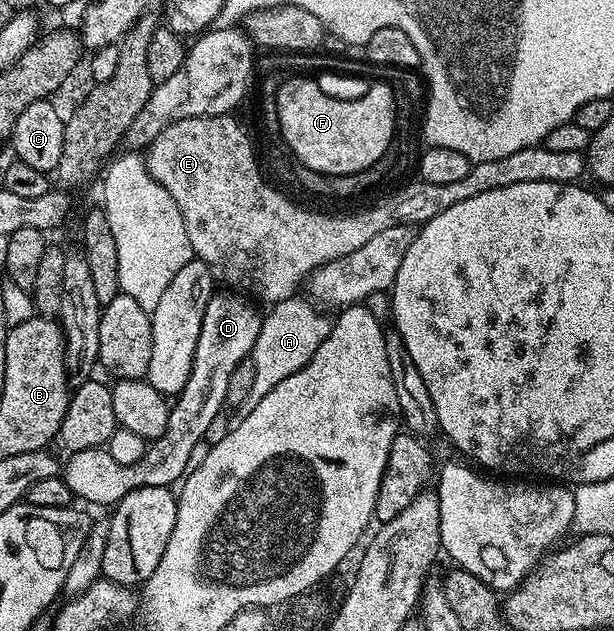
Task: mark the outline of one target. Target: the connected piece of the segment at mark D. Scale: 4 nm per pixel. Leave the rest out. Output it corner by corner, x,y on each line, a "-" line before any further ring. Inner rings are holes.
215,293
204,309
204,321
200,329
200,341
196,341
196,357
192,361
192,373
176,402
171,406
168,429
147,446
146,455
136,465
120,465
112,461
112,453
106,447
73,452
64,463
64,478
68,489
86,503
99,503
113,508
128,493
141,487
173,488
187,474
190,458
208,433
208,425
217,415
223,414
228,376
240,361
254,350
254,342
262,328
263,316
249,303
242,293

